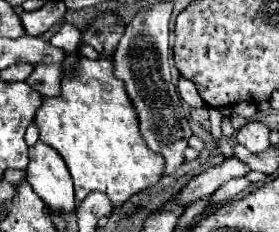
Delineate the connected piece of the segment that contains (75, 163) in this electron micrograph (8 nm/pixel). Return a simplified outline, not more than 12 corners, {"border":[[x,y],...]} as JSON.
{"border":[[75,56],[35,126],[77,202],[159,182],[107,58]]}

